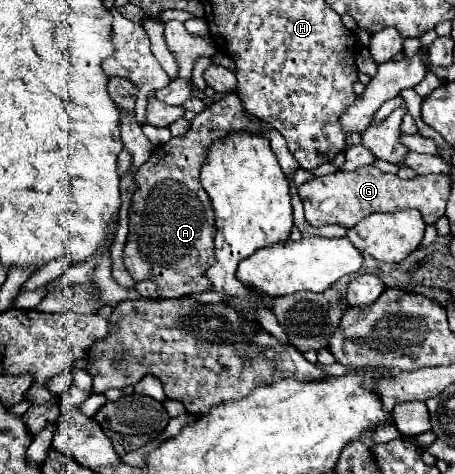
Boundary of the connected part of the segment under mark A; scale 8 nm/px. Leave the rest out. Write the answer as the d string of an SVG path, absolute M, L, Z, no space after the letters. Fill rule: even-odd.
M227 94L205 112L197 114L185 136L171 138L153 150L151 158L137 170L137 190L129 208L129 236L125 242L123 258L135 282L153 280L161 298L181 298L191 292L209 290L203 272L215 260L213 238L215 218L211 200L199 182L201 166L205 164L207 150L215 140L227 138L235 132L251 132L269 140L285 174L295 174L299 164L289 152L287 142L275 128L261 128L261 120L249 116L237 94Z

